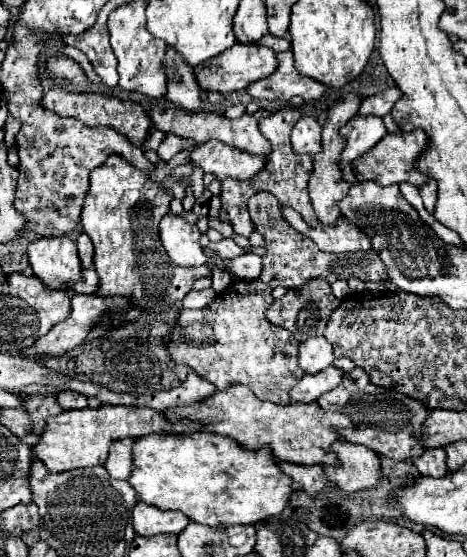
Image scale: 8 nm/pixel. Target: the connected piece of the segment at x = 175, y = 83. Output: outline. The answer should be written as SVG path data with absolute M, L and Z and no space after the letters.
M174 47L166 49L166 75L168 75L168 93L166 97L180 109L200 111L200 87L192 77L192 69L184 63L182 55Z

